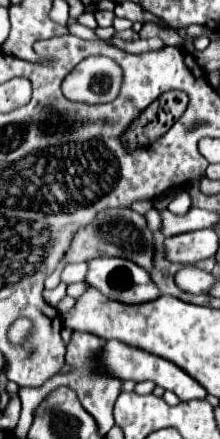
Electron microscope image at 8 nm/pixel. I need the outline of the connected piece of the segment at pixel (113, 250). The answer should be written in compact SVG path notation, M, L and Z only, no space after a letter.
M111 208L111 210L103 210L103 214L97 214L93 222L83 226L83 230L75 232L75 238L73 238L63 262L45 280L45 288L51 290L59 284L59 272L63 270L65 264L85 262L85 260L91 260L91 258L97 258L97 256L127 258L127 260L139 264L141 268L145 268L149 272L151 266L153 266L153 236L151 236L151 230L145 224L145 218L137 212L133 212L131 208Z

